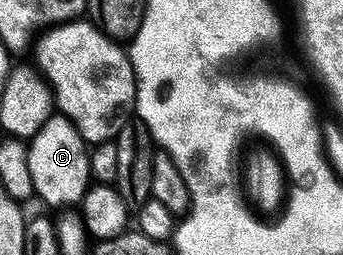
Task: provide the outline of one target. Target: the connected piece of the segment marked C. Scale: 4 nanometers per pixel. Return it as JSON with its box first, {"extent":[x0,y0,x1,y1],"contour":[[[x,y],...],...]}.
{"extent":[27,114,91,206],"contour":[[[52,114],[43,123],[41,130],[30,137],[27,144],[29,154],[29,174],[33,174],[35,196],[47,204],[63,204],[59,206],[75,206],[82,201],[91,178],[91,158],[89,145],[73,122],[62,114]]]}

